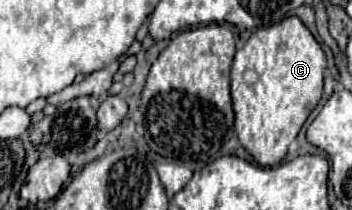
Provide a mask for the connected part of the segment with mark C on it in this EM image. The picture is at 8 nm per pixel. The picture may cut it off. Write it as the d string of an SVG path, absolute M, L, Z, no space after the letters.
M290 16L280 24L258 28L244 48L236 52L230 70L230 93L234 106L234 130L242 144L242 148L260 164L260 166L276 166L288 152L290 142L300 132L302 124L316 108L322 96L322 76L326 70L326 56L310 30L300 22L300 18Z

